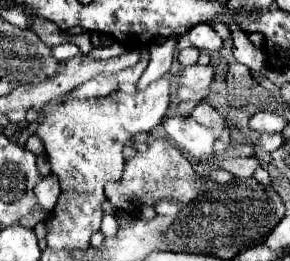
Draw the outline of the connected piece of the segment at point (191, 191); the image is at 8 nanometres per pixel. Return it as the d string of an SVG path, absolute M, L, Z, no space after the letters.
M167 132L165 140L163 138L153 140L145 152L137 152L135 158L127 160L121 180L105 186L107 200L115 206L117 212L125 213L118 220L119 229L126 228L134 219L140 217L145 207L155 206L159 200L173 200L179 206L185 206L191 200L195 200L201 194L205 178L197 176L197 172L193 170L193 166L189 162L191 160L197 160L197 158L193 158L189 154L187 158L187 152L186 157L179 152L175 144L169 140Z

